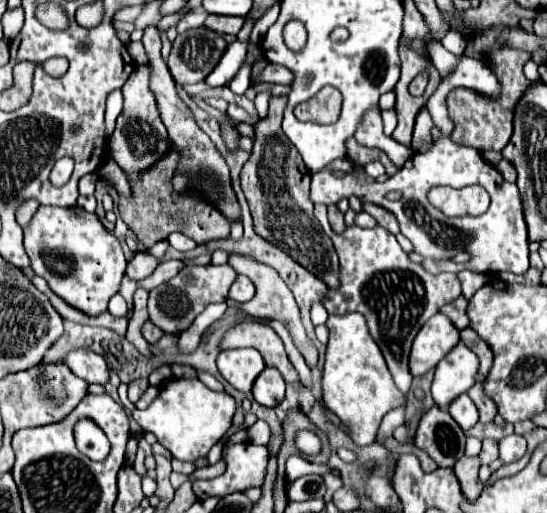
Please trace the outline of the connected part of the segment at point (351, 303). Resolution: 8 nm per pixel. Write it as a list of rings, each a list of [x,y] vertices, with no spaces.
[[[314,205],[314,216],[325,234],[333,240],[341,262],[341,286],[335,292],[327,292],[323,306],[329,314],[337,316],[347,312],[359,312],[365,316],[369,332],[381,348],[395,384],[407,394],[413,380],[409,372],[409,352],[413,338],[443,304],[449,304],[461,294],[461,282],[457,274],[431,274],[421,264],[411,262],[409,254],[403,252],[395,236],[381,226],[373,230],[347,226],[345,232],[337,234],[329,226],[327,206]]]

